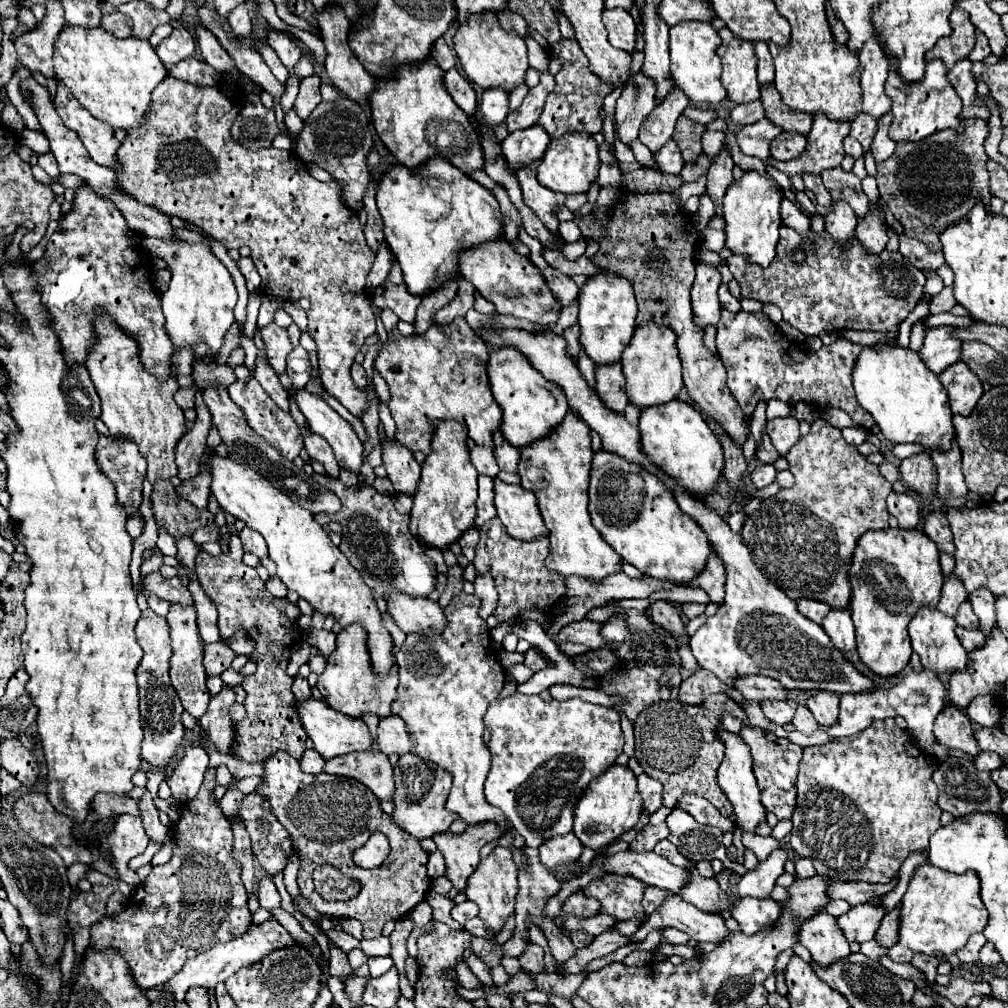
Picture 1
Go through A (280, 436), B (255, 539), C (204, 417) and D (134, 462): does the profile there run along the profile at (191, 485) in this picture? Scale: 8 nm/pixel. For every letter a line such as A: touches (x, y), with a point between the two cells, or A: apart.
A: apart
B: apart
C: touches (193, 475)
D: apart

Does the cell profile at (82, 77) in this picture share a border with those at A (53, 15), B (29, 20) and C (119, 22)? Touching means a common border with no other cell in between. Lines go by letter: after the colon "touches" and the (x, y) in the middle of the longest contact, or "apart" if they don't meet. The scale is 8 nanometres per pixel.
A: touches (53, 52)
B: apart
C: touches (114, 35)

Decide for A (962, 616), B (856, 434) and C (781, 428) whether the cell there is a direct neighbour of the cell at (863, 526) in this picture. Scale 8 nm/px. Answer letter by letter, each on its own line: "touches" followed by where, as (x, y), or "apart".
A: apart
B: touches (846, 441)
C: touches (793, 447)

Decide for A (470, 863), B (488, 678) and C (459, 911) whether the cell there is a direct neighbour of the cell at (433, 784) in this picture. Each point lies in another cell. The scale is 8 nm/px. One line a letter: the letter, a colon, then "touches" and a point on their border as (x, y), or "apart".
A: touches (439, 833)
B: touches (447, 774)
C: apart

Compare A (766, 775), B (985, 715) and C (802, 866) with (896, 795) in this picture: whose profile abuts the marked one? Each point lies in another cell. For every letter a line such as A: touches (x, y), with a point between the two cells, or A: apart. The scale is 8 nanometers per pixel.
A: touches (796, 784)
B: apart
C: touches (811, 862)

